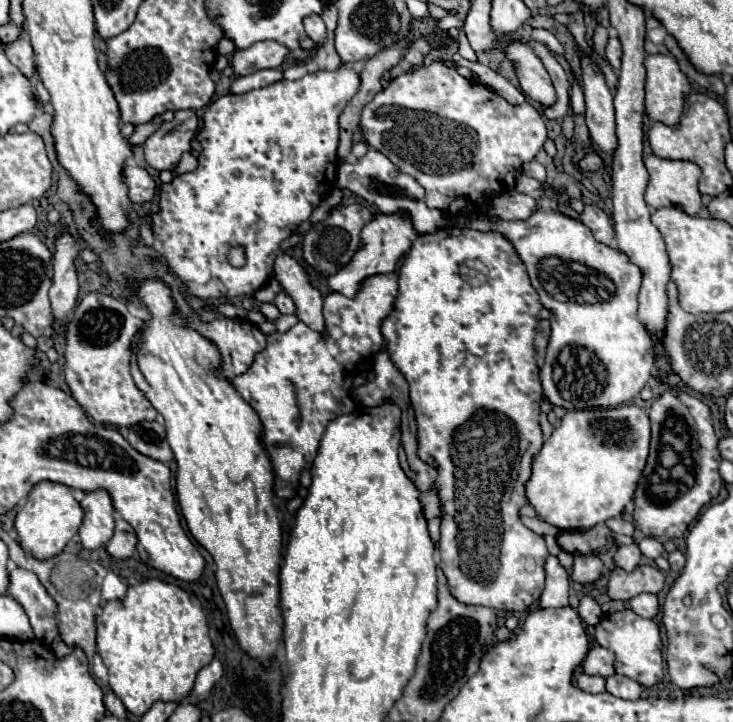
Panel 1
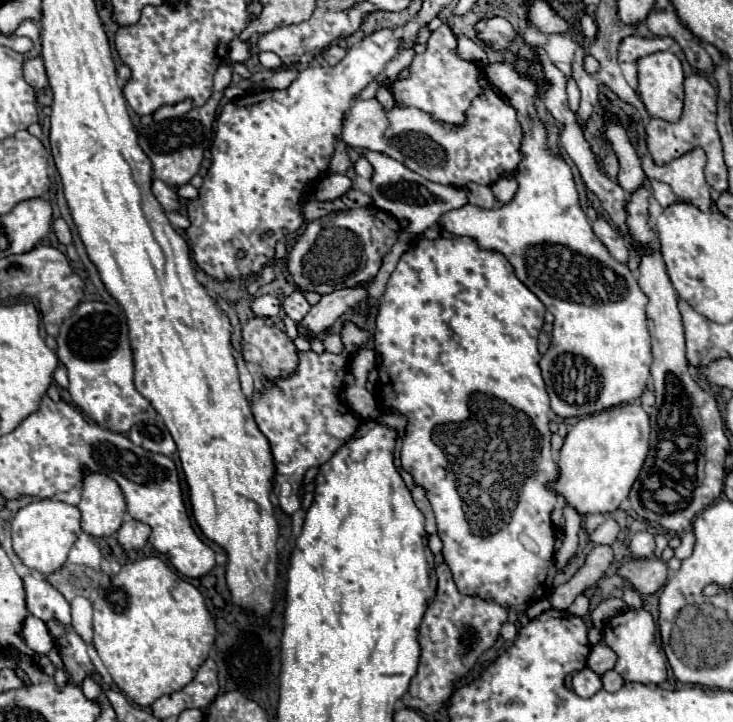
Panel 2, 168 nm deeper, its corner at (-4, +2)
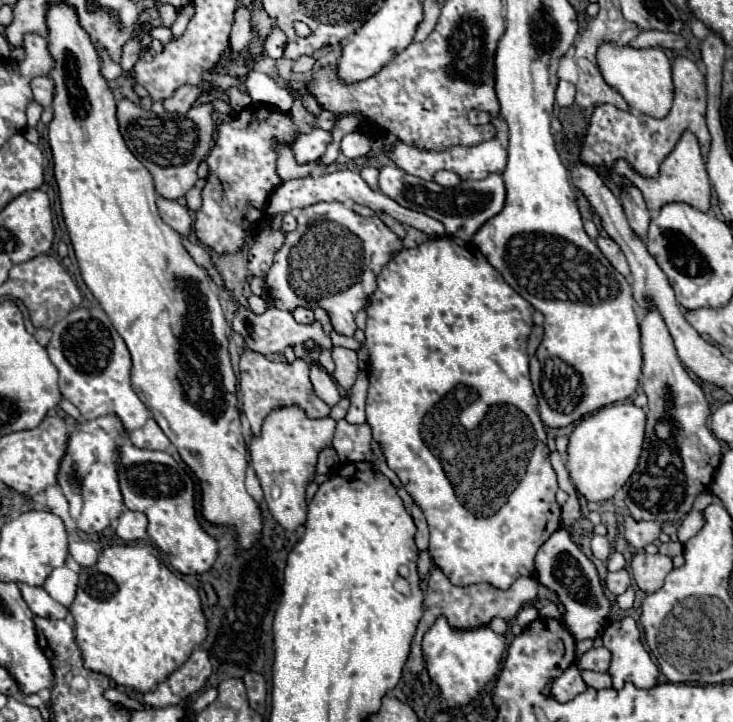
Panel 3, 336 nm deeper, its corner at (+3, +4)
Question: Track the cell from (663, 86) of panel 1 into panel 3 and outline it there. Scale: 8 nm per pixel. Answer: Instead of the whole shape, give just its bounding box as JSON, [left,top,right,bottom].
[598,44,674,118]

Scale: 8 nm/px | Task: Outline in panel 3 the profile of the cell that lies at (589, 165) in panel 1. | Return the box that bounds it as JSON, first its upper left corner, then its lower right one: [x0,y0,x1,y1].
[612,132,710,212]

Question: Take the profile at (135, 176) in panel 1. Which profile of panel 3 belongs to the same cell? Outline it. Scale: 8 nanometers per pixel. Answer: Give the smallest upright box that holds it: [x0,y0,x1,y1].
[156,196,192,236]

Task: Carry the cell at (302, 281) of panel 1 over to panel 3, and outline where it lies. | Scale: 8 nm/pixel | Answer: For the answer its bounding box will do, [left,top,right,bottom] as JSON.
[332,346,358,390]

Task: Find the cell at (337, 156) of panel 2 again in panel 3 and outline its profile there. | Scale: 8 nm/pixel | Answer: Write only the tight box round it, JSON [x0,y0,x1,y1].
[278,146,320,180]

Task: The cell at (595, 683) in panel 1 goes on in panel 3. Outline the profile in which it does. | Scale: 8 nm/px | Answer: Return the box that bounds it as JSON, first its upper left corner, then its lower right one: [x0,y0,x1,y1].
[552,666,586,702]

